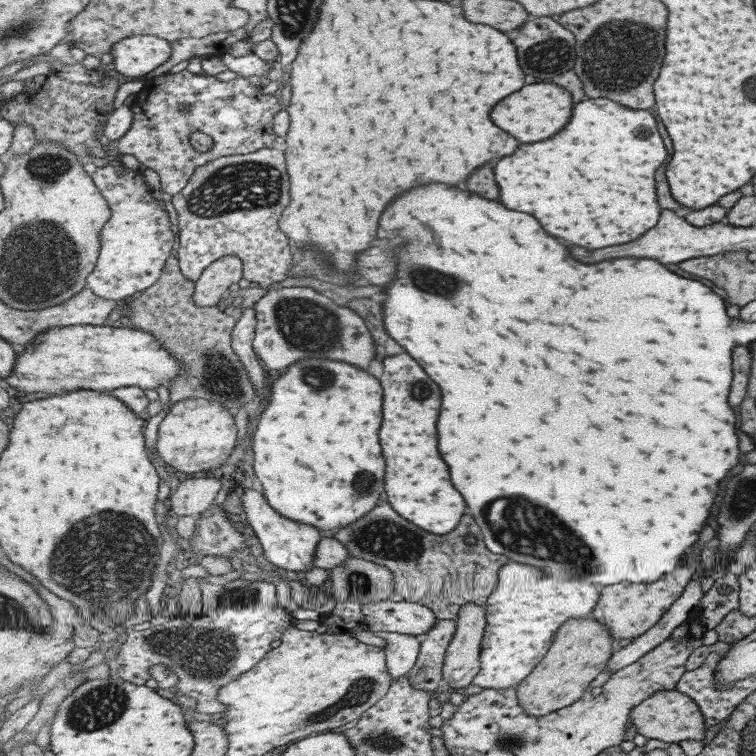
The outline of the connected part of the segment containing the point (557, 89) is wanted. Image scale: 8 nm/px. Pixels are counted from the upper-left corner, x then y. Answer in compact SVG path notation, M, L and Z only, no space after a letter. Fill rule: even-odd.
M531 84L525 86L523 90L519 90L519 94L511 94L511 98L505 98L503 102L499 102L499 106L495 106L495 114L491 114L491 118L495 118L495 124L503 130L507 130L509 134L515 134L521 142L531 144L531 142L541 142L541 140L549 140L551 136L559 134L573 118L573 96L569 90L561 88L561 86L553 86L553 84Z

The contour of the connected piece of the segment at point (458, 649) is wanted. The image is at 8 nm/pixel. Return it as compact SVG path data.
M472 603L462 604L459 612L460 618L457 620L457 634L455 642L449 644L447 654L445 654L445 666L443 666L443 685L464 692L467 686L471 686L474 678L482 668L481 652L484 634L488 626L486 620L486 608Z

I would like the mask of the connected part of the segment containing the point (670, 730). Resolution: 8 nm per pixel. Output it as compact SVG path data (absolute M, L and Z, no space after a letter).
M667 690L655 693L631 710L630 716L637 732L661 742L677 743L681 740L703 740L705 738L706 722L702 711L690 695L677 690Z

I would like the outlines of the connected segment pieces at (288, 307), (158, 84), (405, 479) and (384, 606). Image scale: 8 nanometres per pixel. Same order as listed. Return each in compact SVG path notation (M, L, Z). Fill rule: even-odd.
M273 288L253 308L257 317L254 349L271 370L283 372L303 358L331 358L369 370L377 358L375 339L365 319L313 288Z
M186 69L178 73L165 73L153 75L149 82L136 95L131 104L134 113L132 128L127 135L118 141L118 150L122 155L131 155L137 158L142 168L149 168L160 176L161 190L173 196L181 193L195 175L195 172L208 162L231 155L251 154L262 148L275 147L275 116L283 110L279 98L265 94L263 85L253 86L247 77L239 76L224 82L214 78L213 75L199 72L193 74ZM181 105L191 105L189 111L181 110ZM193 132L205 132L215 140L213 148L209 152L199 152L191 144Z
M397 354L383 362L385 422L381 430L387 454L387 498L403 518L433 534L453 532L465 516L467 502L455 490L447 462L439 454L437 422L441 414L441 388L411 354Z
M399 598L367 604L362 612L368 619L370 632L384 631L424 638L438 622L430 607Z

